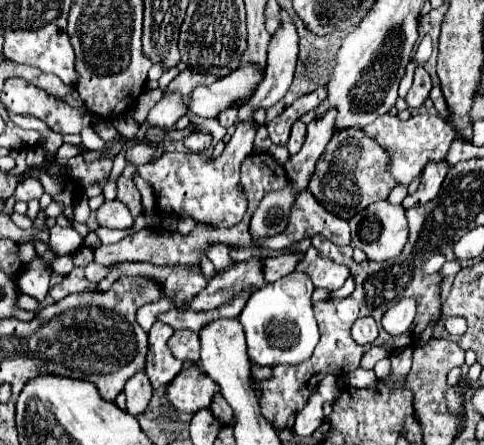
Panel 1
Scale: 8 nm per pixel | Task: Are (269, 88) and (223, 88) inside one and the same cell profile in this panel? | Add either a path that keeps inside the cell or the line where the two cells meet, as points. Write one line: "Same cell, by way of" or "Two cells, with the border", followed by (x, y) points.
Two cells, with the border (239, 106), (250, 100), (252, 95), (256, 93), (256, 89), (264, 80), (265, 70), (267, 69), (266, 64)

